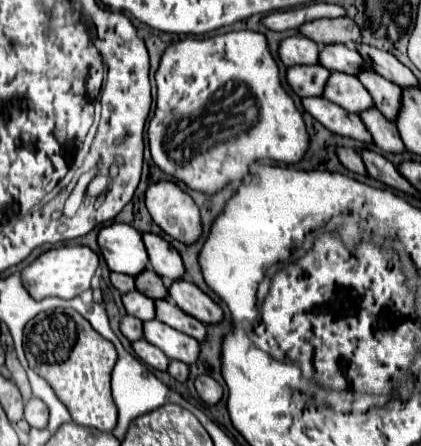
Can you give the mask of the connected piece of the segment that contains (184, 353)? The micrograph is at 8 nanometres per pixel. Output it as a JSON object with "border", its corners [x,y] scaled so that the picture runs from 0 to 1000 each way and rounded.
{"border":[[[375,715],[342,724],[342,760],[385,783],[404,805],[437,809],[442,818],[466,814],[475,796],[475,769],[461,756],[447,756],[428,742],[413,742],[409,733],[390,729]]]}

